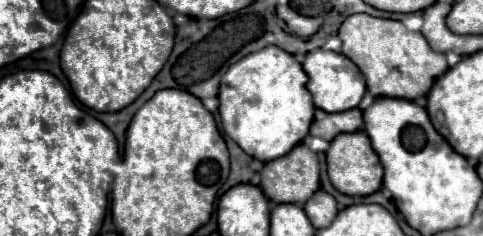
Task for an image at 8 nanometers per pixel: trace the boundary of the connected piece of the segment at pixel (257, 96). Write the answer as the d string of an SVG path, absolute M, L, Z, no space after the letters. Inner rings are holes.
M276 45L246 55L226 71L220 83L218 99L224 133L254 159L272 161L288 155L308 135L314 119L314 103L306 81L302 65Z

